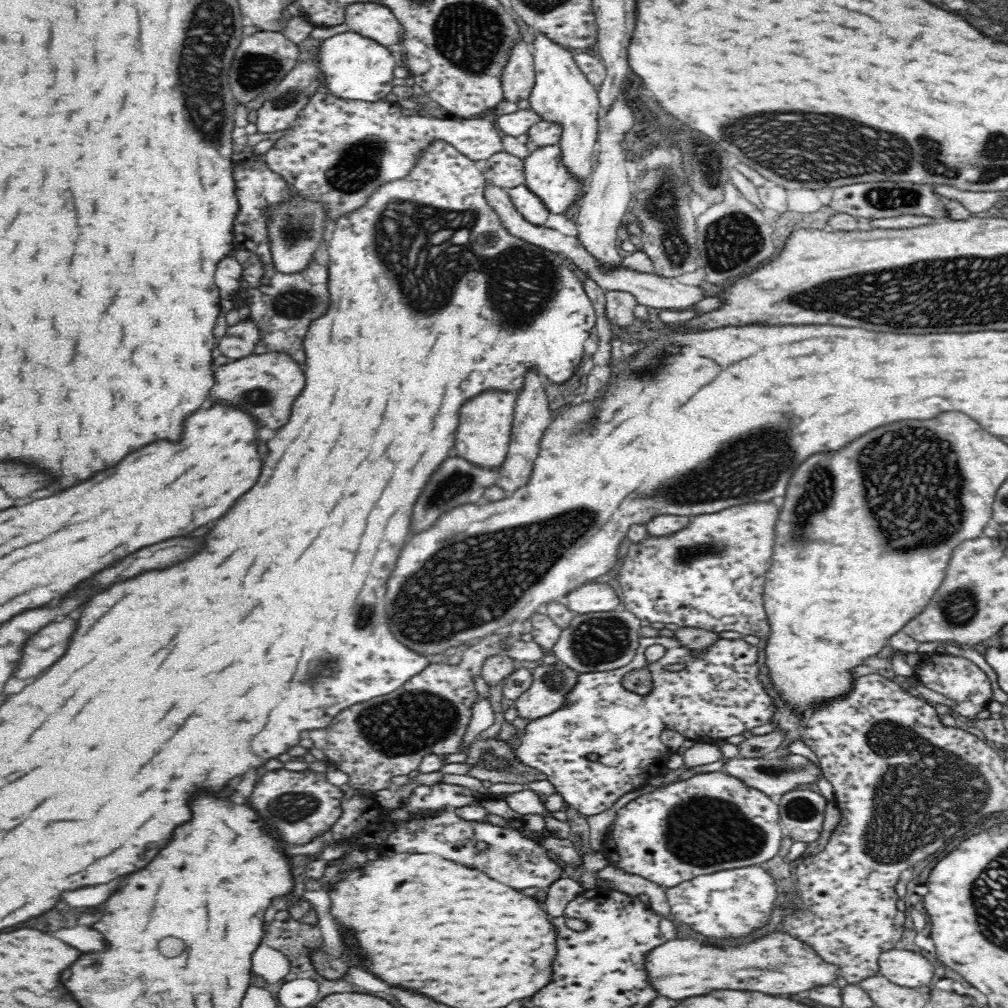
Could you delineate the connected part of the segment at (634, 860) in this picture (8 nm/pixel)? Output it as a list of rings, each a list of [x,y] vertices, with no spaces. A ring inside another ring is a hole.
[[[719,770],[674,780],[626,803],[616,811],[601,852],[608,864],[666,888],[702,874],[765,864],[778,854],[782,835],[776,799]]]

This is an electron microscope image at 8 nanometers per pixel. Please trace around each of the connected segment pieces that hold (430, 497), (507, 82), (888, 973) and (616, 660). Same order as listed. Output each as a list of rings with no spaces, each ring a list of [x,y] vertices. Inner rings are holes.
[[[456,455],[450,456],[444,466],[440,466],[440,470],[430,476],[430,482],[426,482],[424,492],[418,496],[412,512],[412,532],[416,534],[429,529],[437,523],[442,514],[454,507],[478,502],[488,487],[496,485],[498,475],[499,468],[487,468]]]
[[[523,40],[518,41],[509,54],[508,62],[502,74],[504,99],[518,104],[520,100],[529,100],[535,84],[534,55],[531,46]]]
[[[894,947],[880,955],[879,974],[898,986],[915,989],[928,985],[934,963],[917,952]]]
[[[626,610],[578,614],[568,628],[561,630],[560,638],[551,651],[557,656],[557,660],[579,673],[622,668],[630,664],[636,654],[638,638],[642,632],[640,622],[634,614]]]

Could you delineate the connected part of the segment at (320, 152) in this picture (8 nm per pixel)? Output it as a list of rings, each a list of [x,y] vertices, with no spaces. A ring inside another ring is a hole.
[[[314,94],[304,109],[299,113],[291,126],[286,129],[286,134],[274,142],[274,146],[268,150],[263,159],[270,171],[280,175],[288,188],[291,196],[302,197],[308,201],[316,201],[323,206],[325,212],[324,221],[327,227],[327,238],[338,218],[352,214],[354,210],[362,208],[369,200],[370,194],[393,180],[403,179],[418,162],[422,153],[434,142],[446,142],[455,150],[466,155],[468,159],[477,161],[487,159],[503,151],[502,138],[496,122],[495,110],[486,112],[485,116],[473,119],[438,118],[425,116],[422,113],[416,116],[406,116],[403,108],[397,103],[389,103],[386,100],[377,102],[348,101],[334,97],[332,94]]]

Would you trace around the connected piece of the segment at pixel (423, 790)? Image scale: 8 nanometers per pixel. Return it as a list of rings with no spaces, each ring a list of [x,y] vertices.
[[[441,782],[433,786],[420,785],[412,791],[409,799],[402,805],[411,816],[425,815],[427,810],[440,808],[458,808],[482,800],[483,795],[470,791],[466,787]]]

